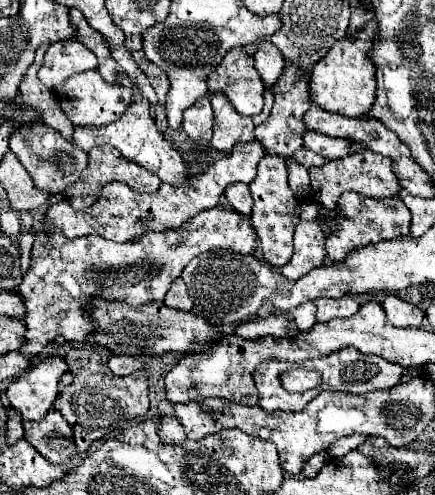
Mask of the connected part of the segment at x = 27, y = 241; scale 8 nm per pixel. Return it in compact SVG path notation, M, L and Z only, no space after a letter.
M33 232L22 234L19 242L20 249L20 270L22 274L26 274L30 266L31 250L35 240Z

